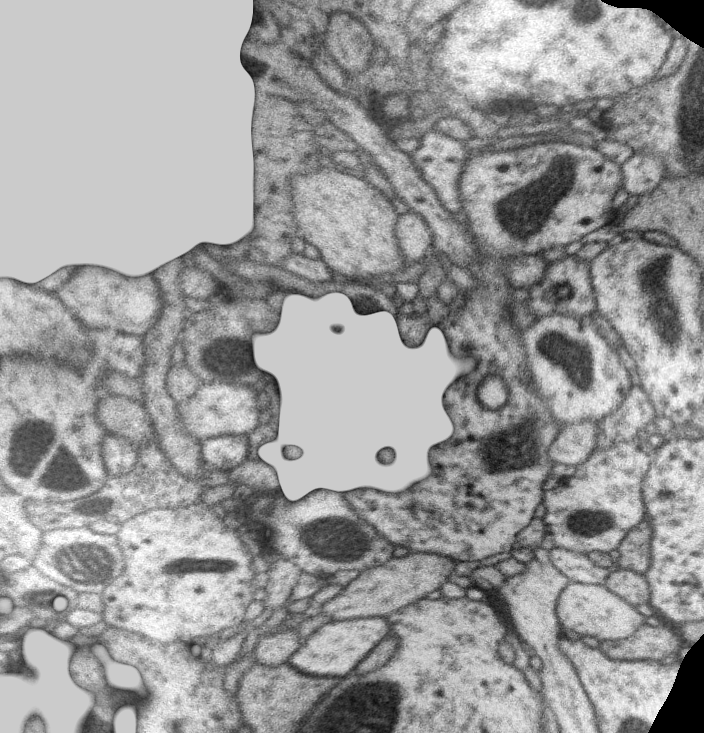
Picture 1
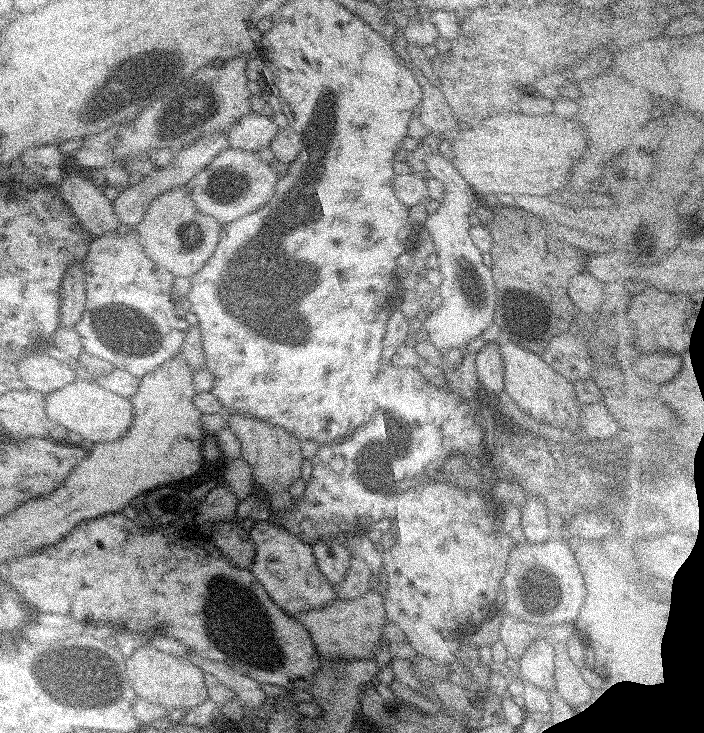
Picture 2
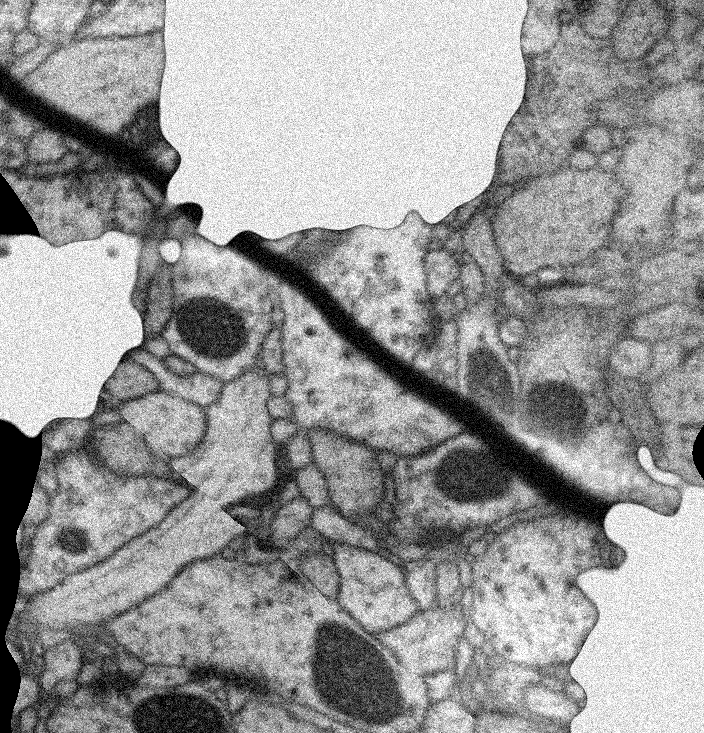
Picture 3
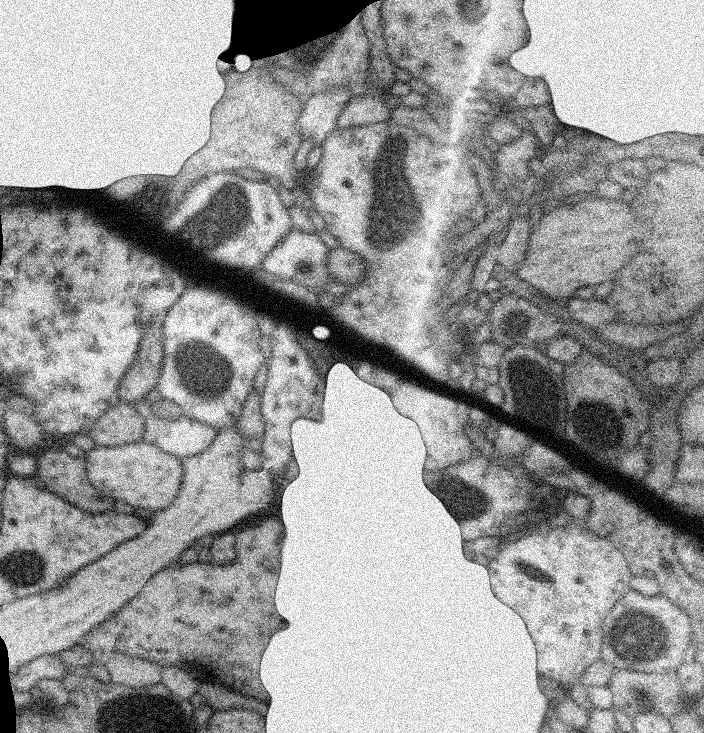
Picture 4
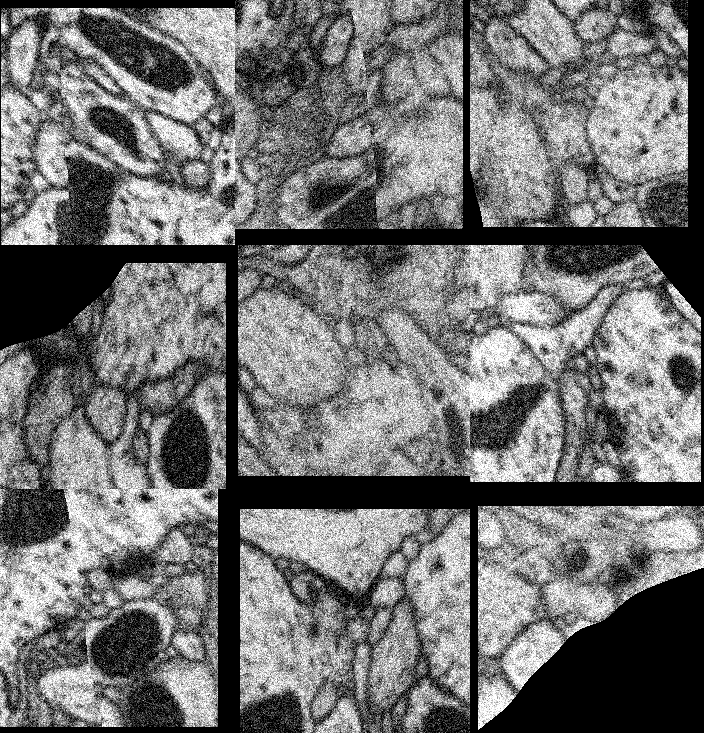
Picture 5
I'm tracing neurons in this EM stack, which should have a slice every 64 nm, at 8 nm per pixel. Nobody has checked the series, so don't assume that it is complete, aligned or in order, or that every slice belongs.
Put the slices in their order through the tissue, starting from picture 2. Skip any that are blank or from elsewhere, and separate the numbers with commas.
2, 3, 5, 4, 1

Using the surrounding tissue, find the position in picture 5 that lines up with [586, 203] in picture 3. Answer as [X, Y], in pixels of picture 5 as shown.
[319, 366]

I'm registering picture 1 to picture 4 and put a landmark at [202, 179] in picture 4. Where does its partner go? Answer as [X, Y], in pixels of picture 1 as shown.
[694, 266]

